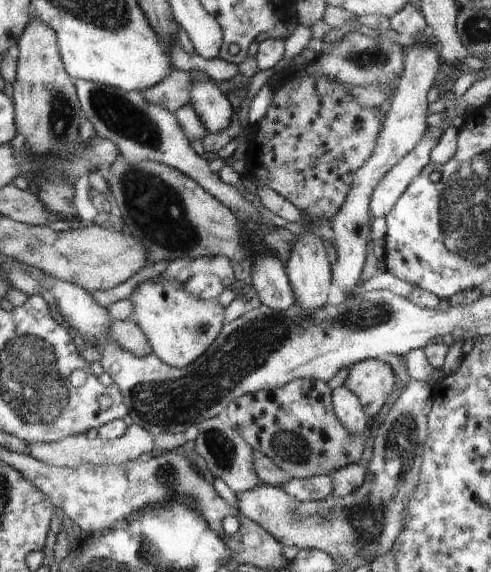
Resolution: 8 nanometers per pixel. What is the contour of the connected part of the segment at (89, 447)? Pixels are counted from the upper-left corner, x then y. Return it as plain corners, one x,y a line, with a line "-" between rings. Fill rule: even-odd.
133,423
125,429
125,432
115,440
104,441
98,436
89,439
87,435
73,435
57,442
30,442
27,443
27,453
34,459
55,465
56,467
77,467
81,463
93,463
96,465
118,465
125,461
134,461
141,454
151,452
154,449
154,436
142,426

